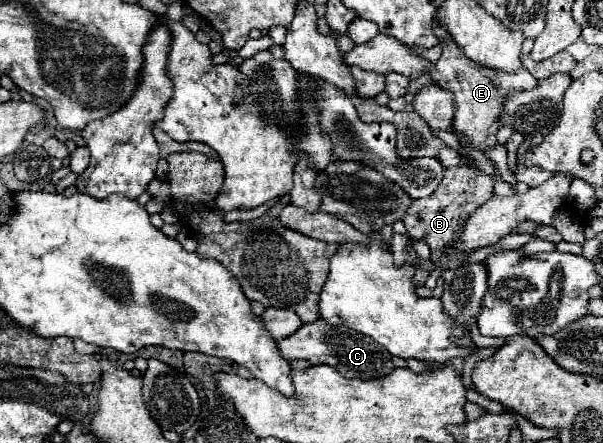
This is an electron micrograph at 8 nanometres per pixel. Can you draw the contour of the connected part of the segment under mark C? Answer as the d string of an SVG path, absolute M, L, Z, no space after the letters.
M319 318L313 324L303 324L297 332L293 332L287 338L277 338L277 348L285 360L293 358L305 358L311 364L329 364L337 372L345 374L347 378L361 378L361 380L371 380L371 378L381 378L393 370L391 354L371 340L369 336L363 336L359 332L353 332L351 328L345 326L331 326L327 320Z

